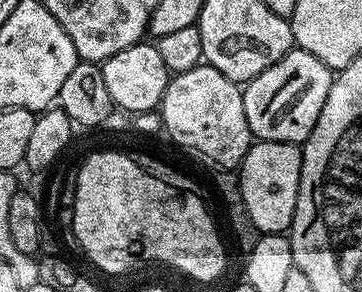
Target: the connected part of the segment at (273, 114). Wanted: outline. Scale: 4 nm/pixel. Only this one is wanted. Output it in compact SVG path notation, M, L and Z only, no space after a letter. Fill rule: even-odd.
M296 47L279 63L267 67L243 89L243 111L247 111L250 134L259 141L278 141L300 146L309 138L323 103L333 86L334 70L327 68L315 55Z

